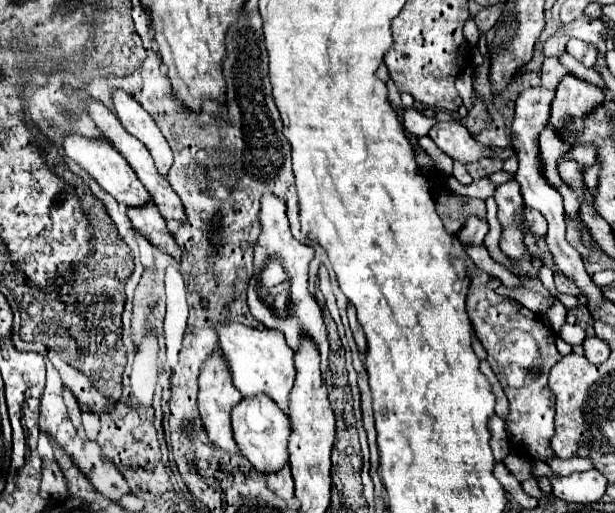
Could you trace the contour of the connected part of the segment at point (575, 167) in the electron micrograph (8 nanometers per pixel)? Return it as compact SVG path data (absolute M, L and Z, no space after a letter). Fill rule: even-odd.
M561 161L561 163L559 163L561 179L567 181L567 183L571 185L571 189L577 191L579 199L583 201L583 179L581 179L581 169L583 169L583 165L577 163L577 161Z

